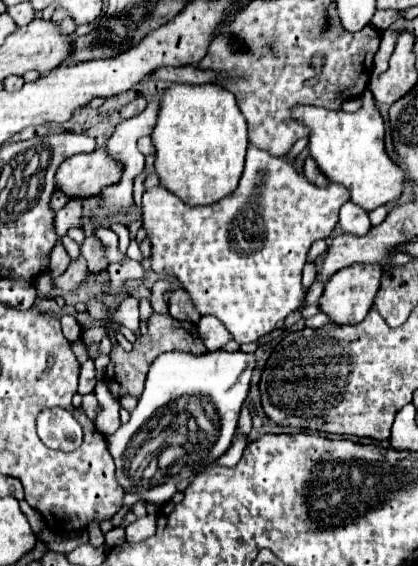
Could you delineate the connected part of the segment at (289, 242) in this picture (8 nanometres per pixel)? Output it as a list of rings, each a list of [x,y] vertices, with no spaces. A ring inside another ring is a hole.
[[[250,146],[238,188],[216,204],[188,206],[164,186],[144,192],[142,222],[146,236],[152,242],[152,268],[166,276],[174,276],[192,296],[194,308],[202,316],[216,316],[238,344],[254,342],[260,336],[270,334],[304,302],[302,268],[308,250],[314,240],[330,236],[338,222],[338,210],[348,200],[350,194],[340,184],[318,188],[310,184],[294,164]]]

